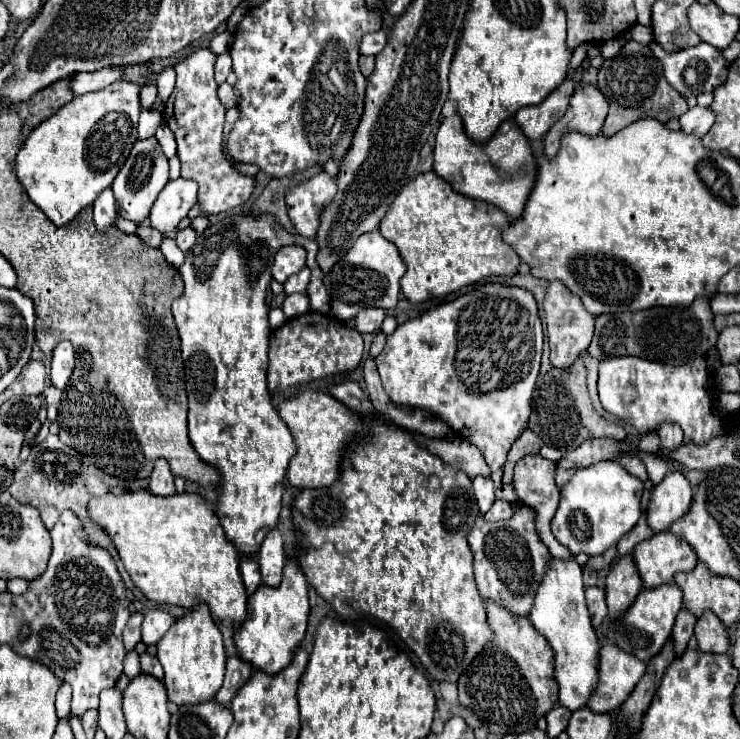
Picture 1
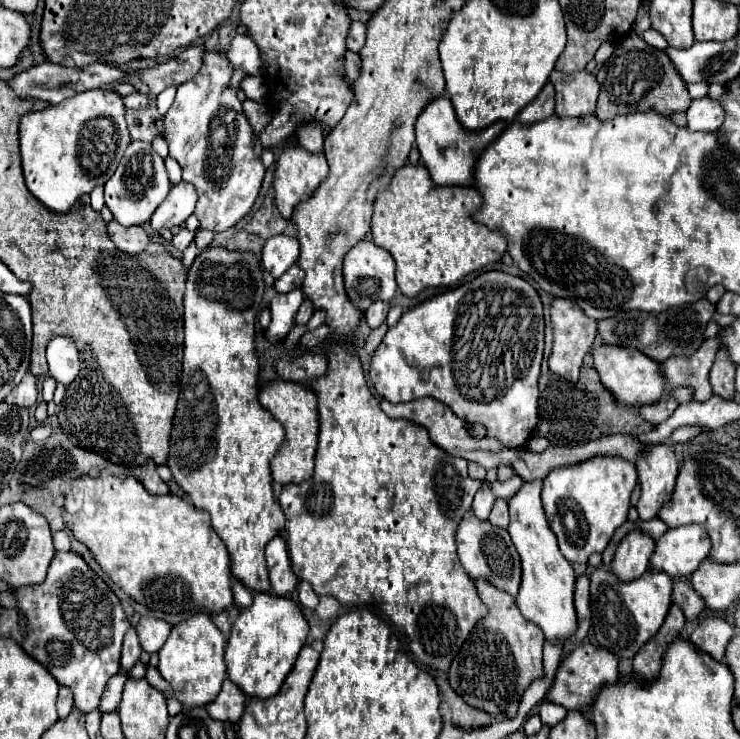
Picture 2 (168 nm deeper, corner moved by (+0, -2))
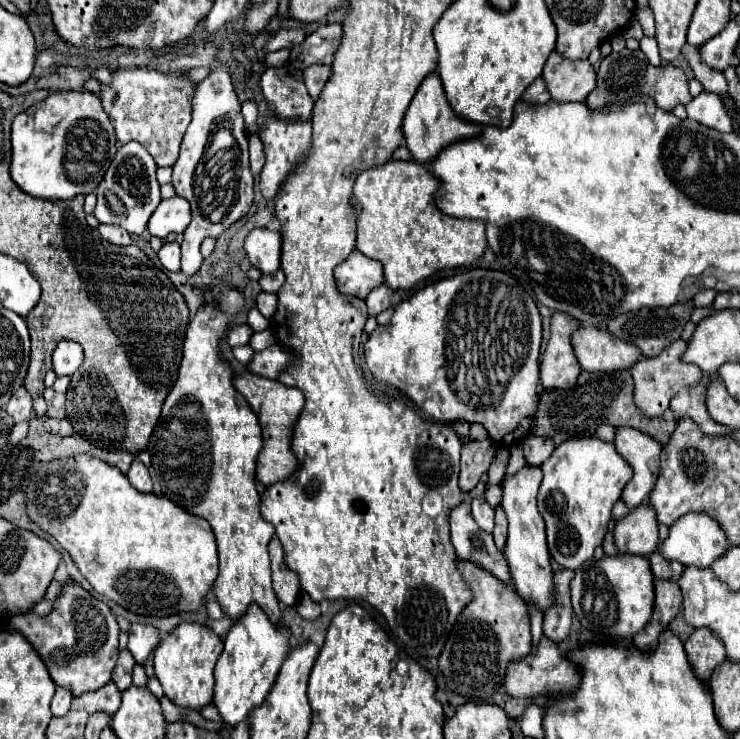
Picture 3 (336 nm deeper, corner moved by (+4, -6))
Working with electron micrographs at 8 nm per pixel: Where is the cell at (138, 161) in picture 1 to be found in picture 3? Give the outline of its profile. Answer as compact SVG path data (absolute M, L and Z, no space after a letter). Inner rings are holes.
M129 142L129 144L123 144L111 166L107 168L105 176L103 176L103 182L99 182L97 186L97 206L95 206L95 212L93 216L101 222L101 224L119 224L123 226L129 234L143 234L143 230L147 228L147 222L151 218L151 214L155 212L155 208L159 206L161 202L161 194L159 194L159 182L155 178L155 160L151 158L151 154L139 144L139 142ZM107 192L113 192L119 202L125 206L125 212L121 214L115 214L109 210L109 202L107 202Z

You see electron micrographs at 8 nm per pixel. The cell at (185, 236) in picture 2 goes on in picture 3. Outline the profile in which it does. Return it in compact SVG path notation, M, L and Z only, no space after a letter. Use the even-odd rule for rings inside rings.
M167 242L163 244L163 248L159 250L159 260L161 264L171 270L171 272L179 272L179 244L177 242Z

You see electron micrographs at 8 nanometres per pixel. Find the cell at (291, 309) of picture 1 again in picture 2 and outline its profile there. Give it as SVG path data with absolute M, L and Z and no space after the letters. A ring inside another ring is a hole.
M295 288L287 294L277 294L271 300L271 326L265 330L265 336L275 342L289 334L295 326L295 314L303 302L301 288Z

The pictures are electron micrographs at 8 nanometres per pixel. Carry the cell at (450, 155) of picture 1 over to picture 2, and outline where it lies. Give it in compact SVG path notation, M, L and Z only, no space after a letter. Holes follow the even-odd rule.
M443 96L443 98L435 98L435 100L437 102L431 102L431 106L427 106L427 110L415 122L415 136L417 136L417 148L421 152L421 160L425 162L435 184L441 184L441 186L473 186L475 166L477 166L479 156L483 154L483 150L489 144L493 144L503 134L507 124L495 122L485 130L469 132L459 124L449 98Z

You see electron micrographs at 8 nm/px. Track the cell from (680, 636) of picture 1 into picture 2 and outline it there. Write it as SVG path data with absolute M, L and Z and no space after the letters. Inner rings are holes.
M673 580L675 582L675 590L673 590L673 602L683 610L685 620L693 622L699 618L701 610L705 608L705 602L701 600L701 596L691 588L691 584L687 580Z

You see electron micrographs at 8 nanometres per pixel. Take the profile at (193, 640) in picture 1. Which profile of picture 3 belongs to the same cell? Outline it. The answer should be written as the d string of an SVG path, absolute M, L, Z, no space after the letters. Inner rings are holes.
M181 622L155 650L155 676L159 678L165 696L181 708L201 710L211 704L215 686L213 668L223 652L223 640L207 626L197 622Z

